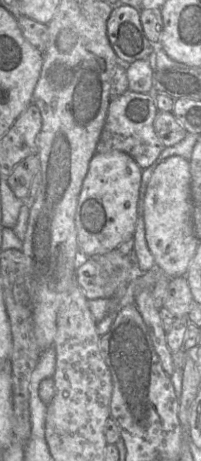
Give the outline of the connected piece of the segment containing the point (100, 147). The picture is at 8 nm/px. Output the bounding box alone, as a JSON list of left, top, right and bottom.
[97,90,164,170]

